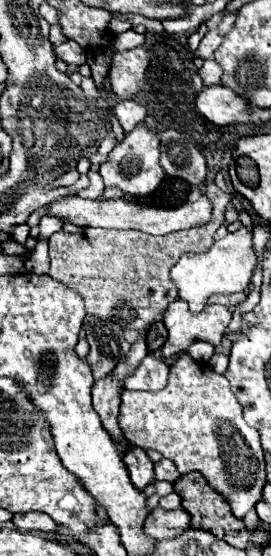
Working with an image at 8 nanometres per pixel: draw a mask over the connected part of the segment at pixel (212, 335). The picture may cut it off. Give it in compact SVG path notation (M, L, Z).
M176 298L164 310L164 326L168 330L168 340L162 346L166 358L188 350L196 340L208 342L212 346L220 344L226 326L232 320L232 310L220 304L206 306L200 314L192 314L188 304Z

